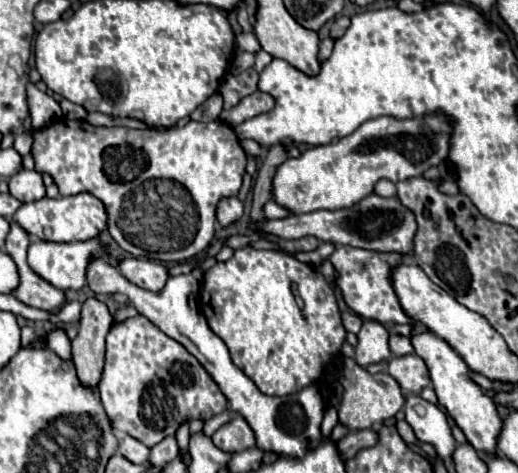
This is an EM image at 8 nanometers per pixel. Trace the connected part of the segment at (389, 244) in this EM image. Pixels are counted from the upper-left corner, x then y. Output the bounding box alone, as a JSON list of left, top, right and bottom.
[253,194,417,258]

